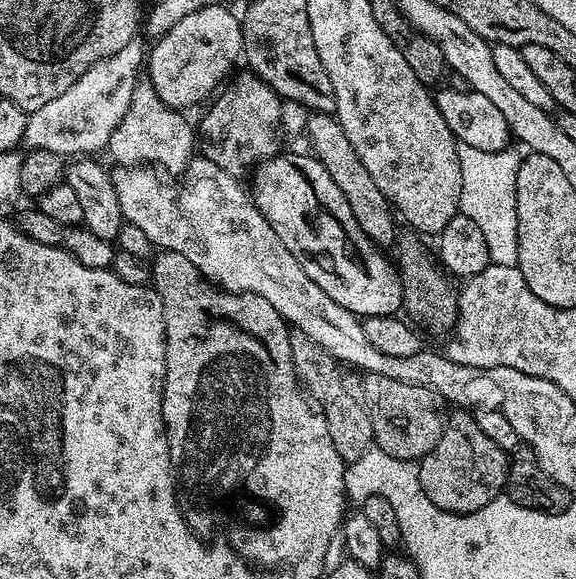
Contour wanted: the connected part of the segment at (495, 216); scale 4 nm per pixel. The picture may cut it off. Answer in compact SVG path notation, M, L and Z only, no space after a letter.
M462 144L457 147L462 181L458 209L461 214L468 216L468 220L476 224L476 228L480 228L488 244L488 256L495 266L518 265L516 172L520 154L510 149L483 150L482 147L473 144Z

